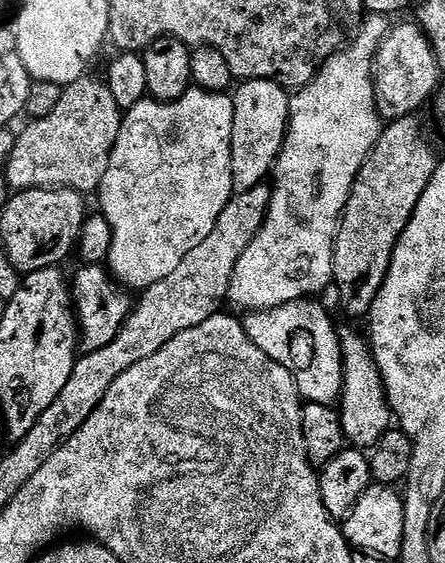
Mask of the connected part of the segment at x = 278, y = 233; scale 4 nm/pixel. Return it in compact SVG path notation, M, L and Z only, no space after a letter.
M366 16L352 39L322 64L309 84L292 94L285 140L273 166L275 181L271 183L268 215L258 235L239 257L229 285L228 300L243 311L273 309L287 302L318 296L317 293L332 286L332 259L341 216L354 181L385 126L377 107L373 64L390 28L391 23L386 16Z

